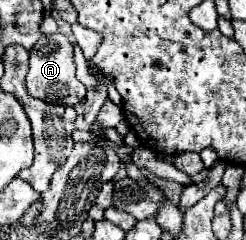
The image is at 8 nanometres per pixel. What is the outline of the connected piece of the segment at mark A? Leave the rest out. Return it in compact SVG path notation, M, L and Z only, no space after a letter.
M62 33L46 35L32 49L32 53L30 53L30 69L28 69L28 75L26 75L26 89L36 99L70 107L78 105L86 97L86 87L76 79L74 47Z

